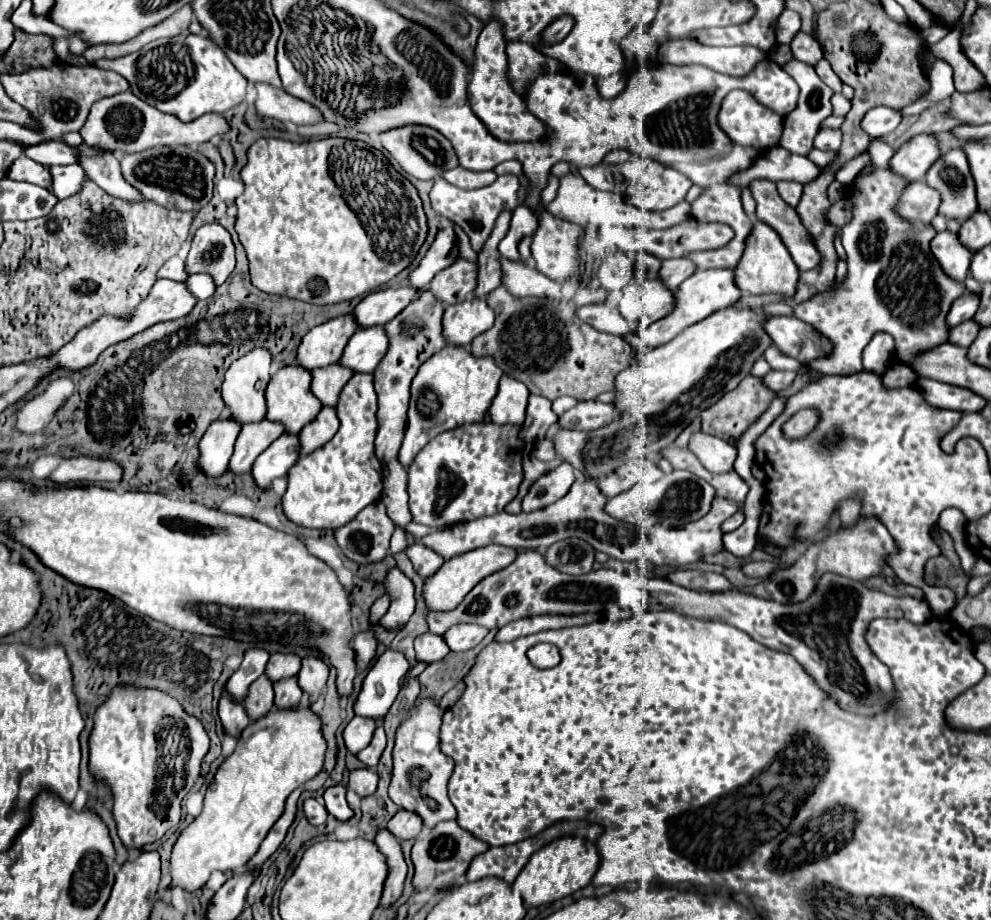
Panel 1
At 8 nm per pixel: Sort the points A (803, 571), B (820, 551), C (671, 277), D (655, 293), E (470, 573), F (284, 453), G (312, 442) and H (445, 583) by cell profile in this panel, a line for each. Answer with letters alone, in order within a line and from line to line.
A B
C
D
E H
F
G

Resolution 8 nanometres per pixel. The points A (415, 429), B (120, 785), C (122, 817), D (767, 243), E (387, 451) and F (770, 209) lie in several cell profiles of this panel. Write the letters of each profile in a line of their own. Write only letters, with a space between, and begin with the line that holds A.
A
B C
D
E
F

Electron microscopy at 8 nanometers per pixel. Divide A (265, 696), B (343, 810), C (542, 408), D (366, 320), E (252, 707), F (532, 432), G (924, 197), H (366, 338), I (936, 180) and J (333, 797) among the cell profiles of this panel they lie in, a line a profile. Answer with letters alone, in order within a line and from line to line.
A E
B J
C F
D
G
H
I

